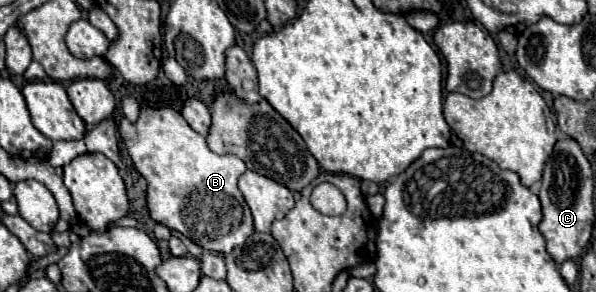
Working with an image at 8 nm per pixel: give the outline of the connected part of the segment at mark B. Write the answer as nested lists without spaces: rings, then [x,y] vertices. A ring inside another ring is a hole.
[[[143,104],[139,110],[139,118],[131,124],[125,116],[119,120],[119,134],[125,142],[125,148],[133,160],[133,166],[147,182],[147,208],[149,216],[167,226],[169,230],[177,230],[195,244],[205,250],[229,254],[235,246],[241,246],[253,234],[253,220],[243,194],[237,188],[237,178],[247,170],[245,162],[233,154],[215,154],[207,148],[207,142],[201,134],[197,134],[171,106],[153,108]]]

